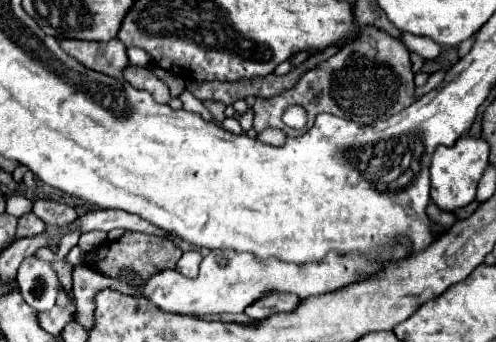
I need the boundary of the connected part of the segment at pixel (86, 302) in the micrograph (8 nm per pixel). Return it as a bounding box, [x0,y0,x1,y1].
[72,264,140,326]

